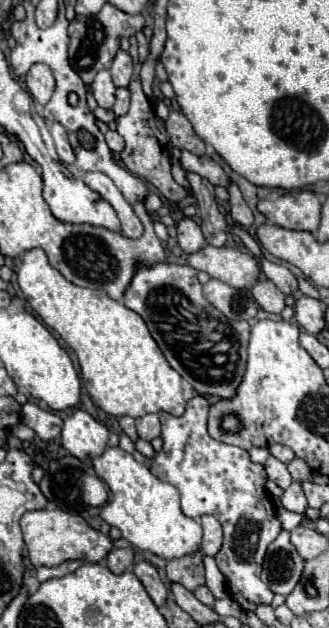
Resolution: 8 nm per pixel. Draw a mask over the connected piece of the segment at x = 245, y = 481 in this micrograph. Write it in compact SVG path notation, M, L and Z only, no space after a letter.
M196 395L186 403L186 411L180 417L172 417L166 413L160 413L160 421L162 421L162 441L164 447L160 453L156 453L156 457L152 459L150 471L160 479L160 481L168 481L170 485L174 485L180 493L180 505L182 505L182 513L188 517L202 517L202 515L214 515L224 529L224 545L216 555L216 563L218 569L222 571L222 575L226 577L228 583L228 593L230 597L246 611L256 611L258 605L270 605L274 593L270 591L270 587L266 583L262 583L260 579L260 571L262 571L262 561L266 555L266 547L278 537L280 533L280 521L276 519L274 513L274 505L268 497L268 493L264 491L264 483L266 483L266 471L262 465L252 463L248 457L248 451L234 447L234 445L226 445L220 443L216 439L212 439L206 431L206 419L208 419L208 409L210 403Z

